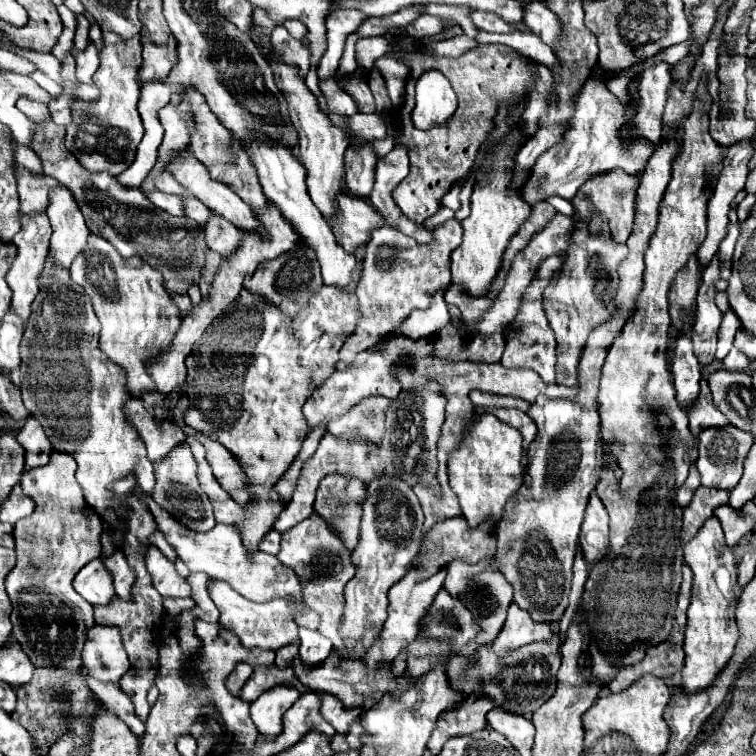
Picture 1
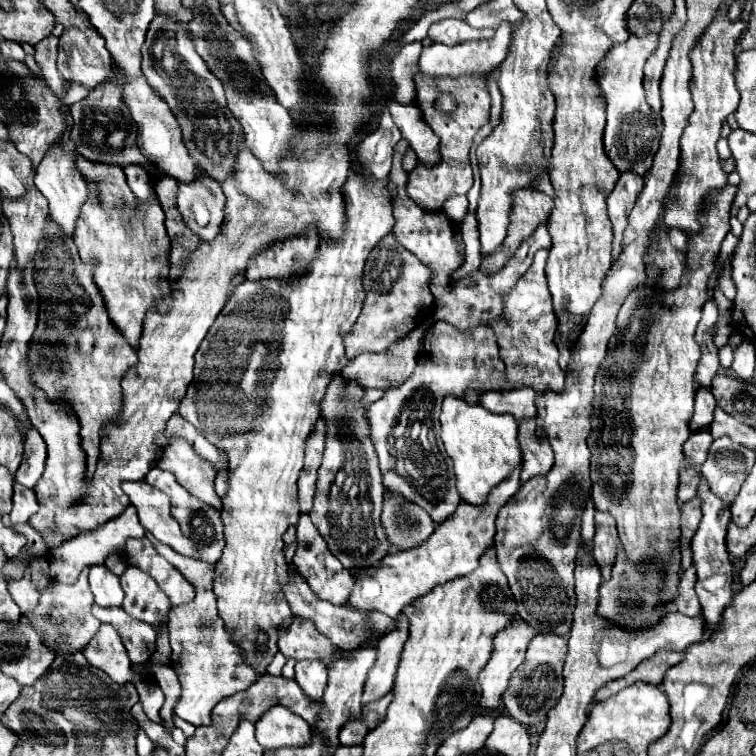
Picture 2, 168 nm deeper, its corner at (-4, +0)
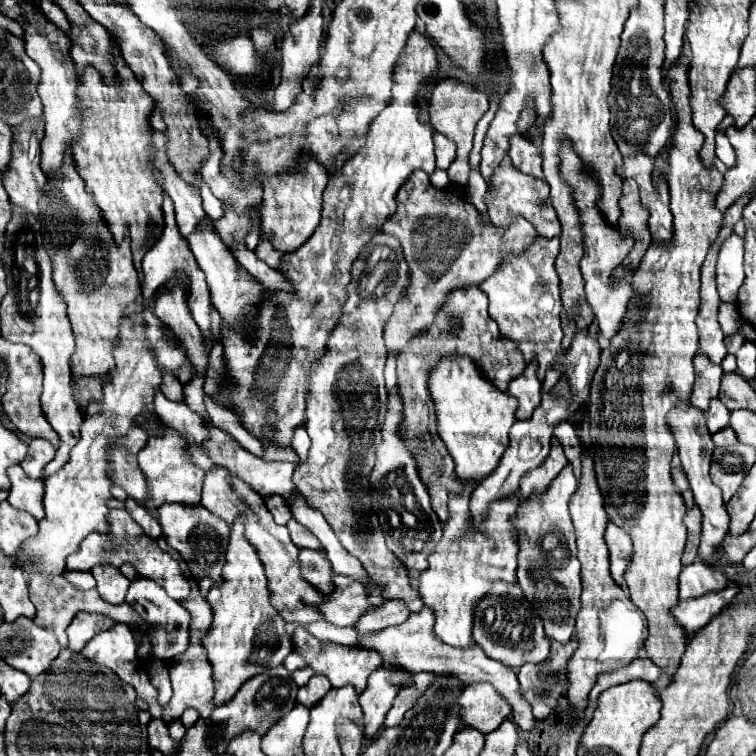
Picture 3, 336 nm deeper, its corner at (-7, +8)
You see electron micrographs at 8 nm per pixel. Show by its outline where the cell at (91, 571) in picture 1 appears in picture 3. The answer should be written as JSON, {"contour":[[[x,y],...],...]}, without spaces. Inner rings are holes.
{"contour":[[[99,564],[91,568],[91,574],[97,580],[97,592],[101,594],[101,598],[105,602],[111,604],[121,604],[125,600],[127,588],[129,588],[129,580],[119,572],[119,568],[111,566],[111,564]]]}

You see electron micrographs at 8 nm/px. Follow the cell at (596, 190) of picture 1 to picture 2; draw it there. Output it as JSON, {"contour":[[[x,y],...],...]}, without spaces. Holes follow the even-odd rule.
{"contour":[[[628,170],[620,174],[614,190],[606,198],[608,218],[614,226],[614,256],[618,256],[622,250],[622,236],[628,226],[628,216],[630,216],[630,210],[634,208],[636,196],[640,194],[642,186],[644,186],[644,178]]]}

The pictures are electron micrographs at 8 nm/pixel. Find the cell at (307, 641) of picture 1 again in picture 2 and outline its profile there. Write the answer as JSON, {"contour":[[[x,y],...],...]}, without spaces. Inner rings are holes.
{"contour":[[[314,660],[314,662],[300,662],[296,664],[296,682],[300,684],[300,688],[310,696],[310,698],[322,698],[324,696],[324,688],[326,688],[326,666],[322,660]]]}

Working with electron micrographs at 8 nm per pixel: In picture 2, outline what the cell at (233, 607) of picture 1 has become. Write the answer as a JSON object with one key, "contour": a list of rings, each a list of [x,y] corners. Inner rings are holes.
{"contour":[[[292,616],[290,626],[278,630],[278,648],[286,658],[294,660],[332,660],[332,642],[324,638],[312,622]]]}

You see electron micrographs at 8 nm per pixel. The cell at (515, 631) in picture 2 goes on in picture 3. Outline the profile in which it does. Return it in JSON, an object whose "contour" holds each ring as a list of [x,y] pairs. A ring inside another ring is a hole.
{"contour":[[[487,682],[471,684],[461,696],[461,722],[463,728],[475,728],[481,734],[489,734],[499,726],[503,720],[511,716],[511,706],[495,694],[493,686],[487,686]]]}

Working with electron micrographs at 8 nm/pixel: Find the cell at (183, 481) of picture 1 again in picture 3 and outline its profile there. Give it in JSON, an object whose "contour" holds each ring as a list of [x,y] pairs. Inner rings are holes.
{"contour":[[[163,504],[163,506],[159,506],[159,524],[161,524],[161,536],[187,562],[189,574],[197,580],[201,594],[207,594],[211,590],[211,586],[215,586],[223,580],[221,568],[225,562],[225,552],[227,552],[227,544],[229,544],[229,526],[219,516],[211,514],[203,506]]]}

